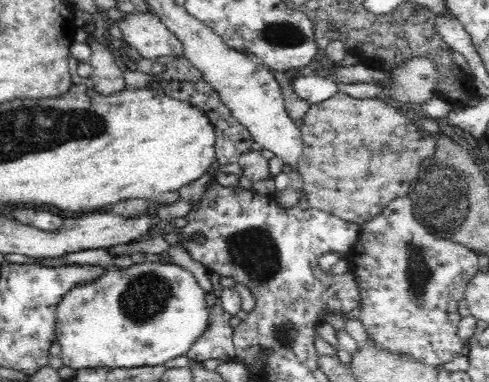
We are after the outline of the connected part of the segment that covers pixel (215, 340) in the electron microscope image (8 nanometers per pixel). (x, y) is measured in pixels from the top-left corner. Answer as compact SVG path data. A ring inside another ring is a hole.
M206 293L209 315L207 329L197 338L186 356L197 362L207 359L219 361L236 360L236 349L233 341L234 328L229 324L232 315L221 306L219 295Z

